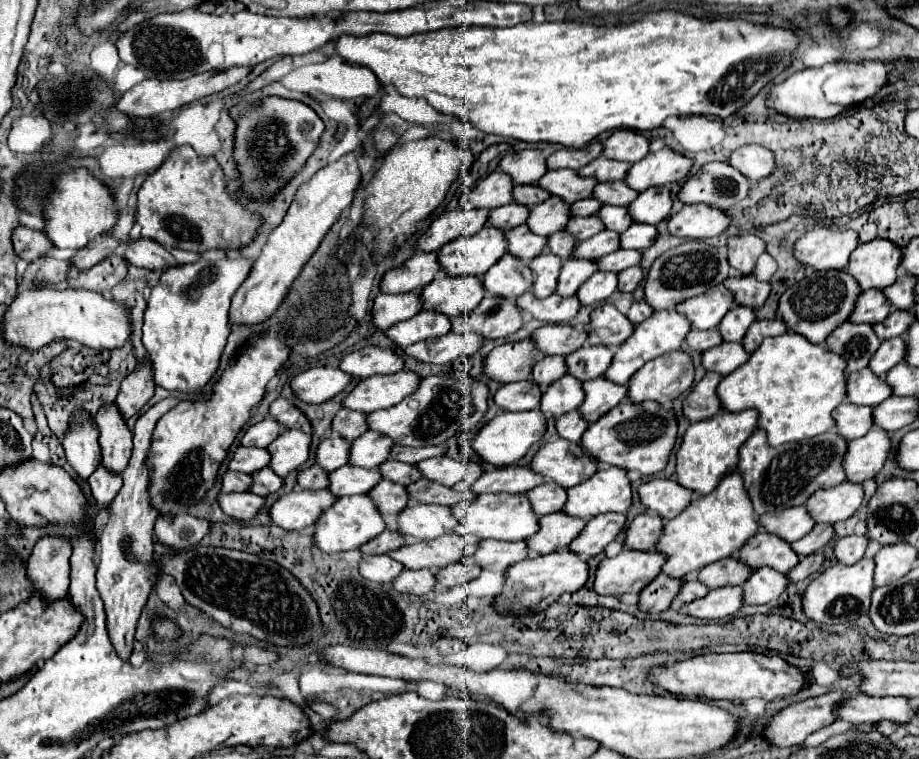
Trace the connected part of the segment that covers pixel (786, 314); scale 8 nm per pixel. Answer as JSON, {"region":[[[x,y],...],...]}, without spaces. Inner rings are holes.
{"region":[[[814,271],[782,293],[778,303],[778,315],[786,321],[790,331],[804,335],[812,343],[822,343],[838,325],[848,321],[860,293],[862,291],[856,285],[856,279],[846,271]]]}

